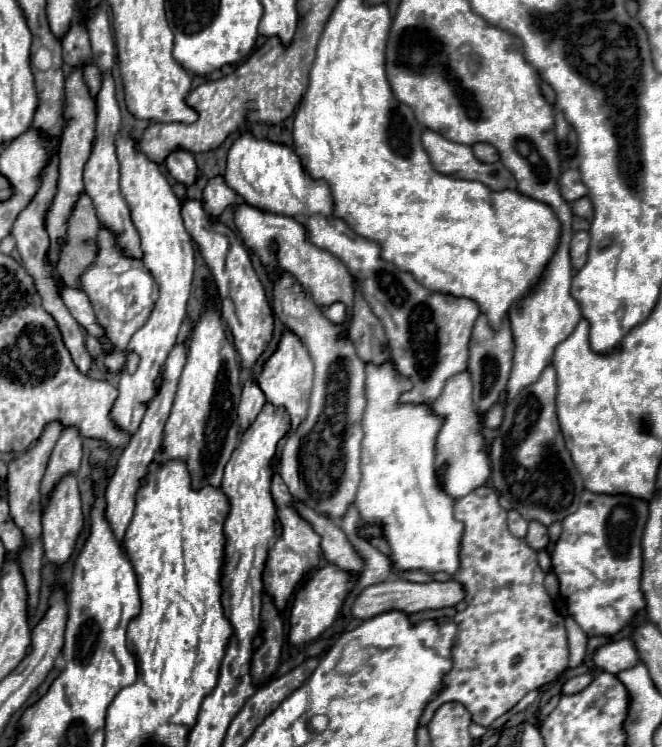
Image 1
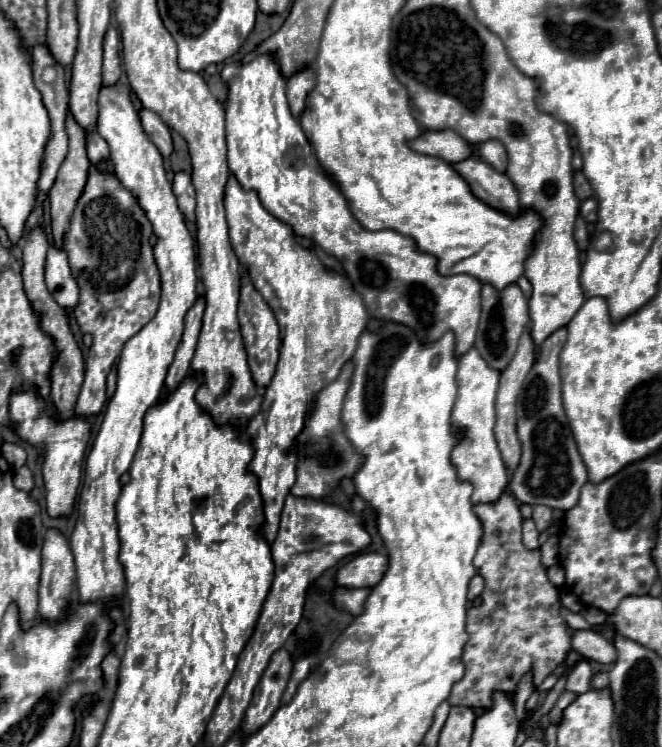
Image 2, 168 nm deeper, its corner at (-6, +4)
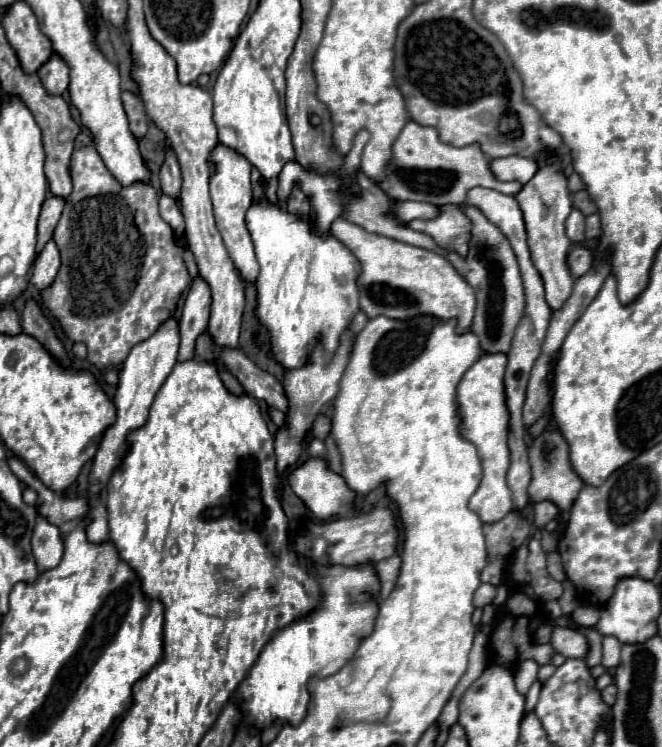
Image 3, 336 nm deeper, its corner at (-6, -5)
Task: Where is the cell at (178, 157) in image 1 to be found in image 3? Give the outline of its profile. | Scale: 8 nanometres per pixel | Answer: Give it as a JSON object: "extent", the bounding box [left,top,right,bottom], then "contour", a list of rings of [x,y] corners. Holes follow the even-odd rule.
{"extent":[121,91,147,139],"contour":[[[123,91],[121,101],[123,101],[123,107],[125,107],[127,119],[129,119],[131,133],[137,139],[141,139],[145,135],[145,131],[147,131],[147,115],[143,111],[143,101],[137,95],[133,95],[131,91]]]}

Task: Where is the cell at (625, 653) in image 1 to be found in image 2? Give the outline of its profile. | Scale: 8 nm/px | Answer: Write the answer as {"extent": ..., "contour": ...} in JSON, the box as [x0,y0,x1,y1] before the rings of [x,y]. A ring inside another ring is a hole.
{"extent":[573,630,617,664],"contour":[[[577,630],[573,634],[573,648],[585,660],[595,660],[601,664],[611,664],[617,660],[617,650],[613,642],[593,630]]]}

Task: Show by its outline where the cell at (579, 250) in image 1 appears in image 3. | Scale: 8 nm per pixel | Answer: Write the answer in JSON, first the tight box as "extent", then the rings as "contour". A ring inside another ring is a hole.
{"extent":[565,207,585,243],"contour":[[[573,207],[573,211],[569,213],[569,217],[565,221],[565,227],[567,227],[567,237],[573,243],[579,243],[579,241],[585,239],[585,217],[577,207]]]}

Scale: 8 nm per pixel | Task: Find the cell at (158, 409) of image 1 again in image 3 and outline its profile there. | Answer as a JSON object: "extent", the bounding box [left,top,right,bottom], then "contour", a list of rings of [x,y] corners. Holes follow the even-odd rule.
{"extent":[179,277,211,361],"contour":[[[195,277],[191,281],[187,299],[183,303],[183,311],[179,317],[179,331],[181,331],[181,347],[179,347],[179,361],[191,359],[195,353],[195,339],[207,329],[209,321],[209,307],[211,307],[211,289],[207,281]]]}

